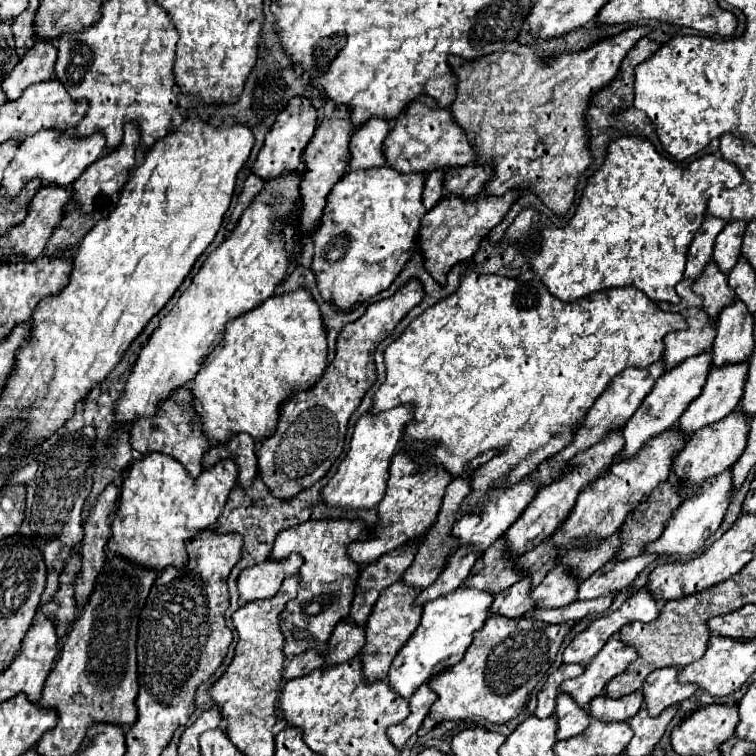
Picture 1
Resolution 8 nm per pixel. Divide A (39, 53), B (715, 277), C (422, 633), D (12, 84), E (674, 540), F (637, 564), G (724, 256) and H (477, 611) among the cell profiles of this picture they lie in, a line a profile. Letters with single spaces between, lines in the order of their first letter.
A D
B
C H
E
F
G

